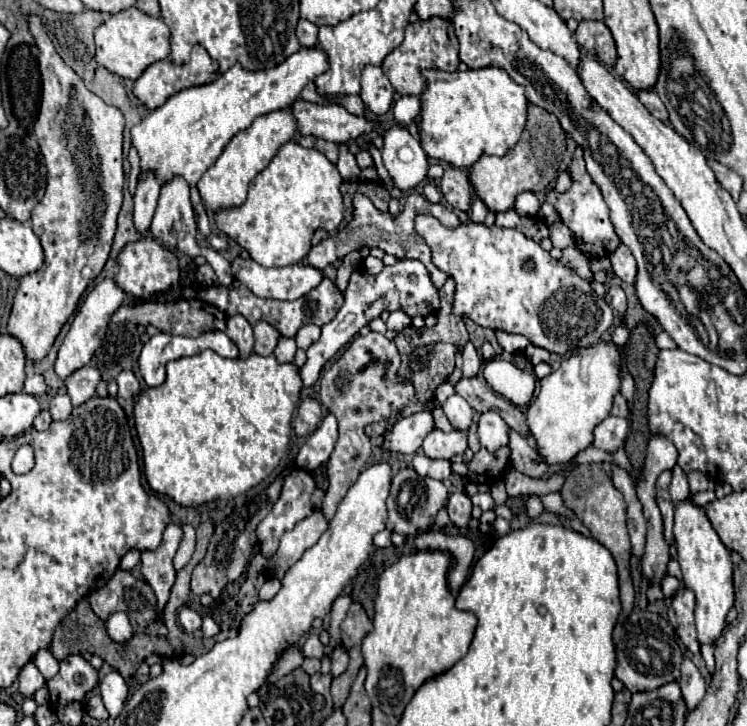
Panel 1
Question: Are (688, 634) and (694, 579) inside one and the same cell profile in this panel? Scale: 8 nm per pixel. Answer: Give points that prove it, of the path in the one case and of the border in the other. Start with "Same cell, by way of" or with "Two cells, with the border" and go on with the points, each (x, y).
Two cells, with the border (683, 588), (689, 588), (696, 595), (695, 625), (697, 630), (697, 637), (701, 645)

